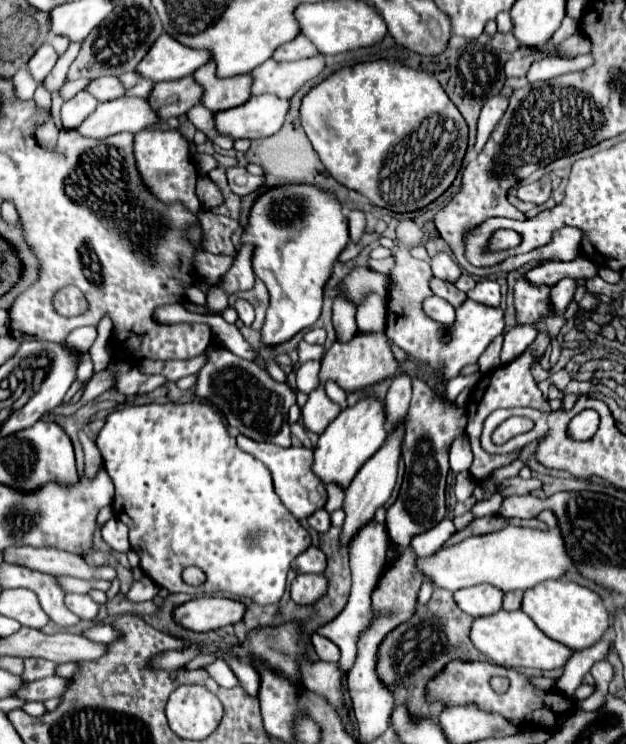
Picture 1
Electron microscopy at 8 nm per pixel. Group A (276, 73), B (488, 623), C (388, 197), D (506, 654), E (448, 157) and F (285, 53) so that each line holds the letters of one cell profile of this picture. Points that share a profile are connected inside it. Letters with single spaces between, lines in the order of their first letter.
A
B D
C E
F

